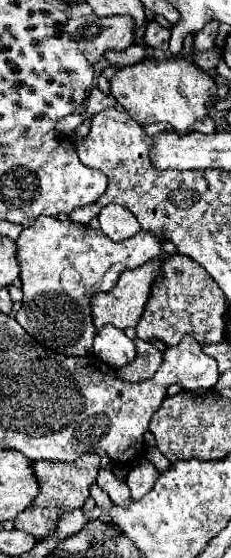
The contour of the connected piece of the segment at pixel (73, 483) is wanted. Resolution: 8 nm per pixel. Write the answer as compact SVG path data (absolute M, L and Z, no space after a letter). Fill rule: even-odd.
M82 454L74 462L52 462L52 460L36 460L32 462L34 476L38 480L40 492L34 502L16 516L16 528L24 530L36 539L44 540L48 534L56 529L58 508L80 508L84 500L90 496L90 484L96 482L96 474L100 470L100 456L98 454Z

